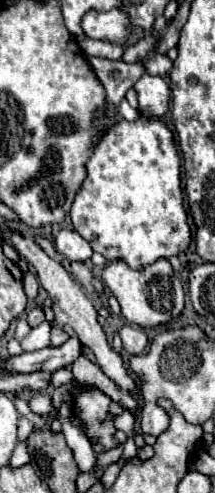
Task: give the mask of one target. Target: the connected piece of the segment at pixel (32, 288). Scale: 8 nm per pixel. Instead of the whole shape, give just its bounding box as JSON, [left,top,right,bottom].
[23,271,39,301]

